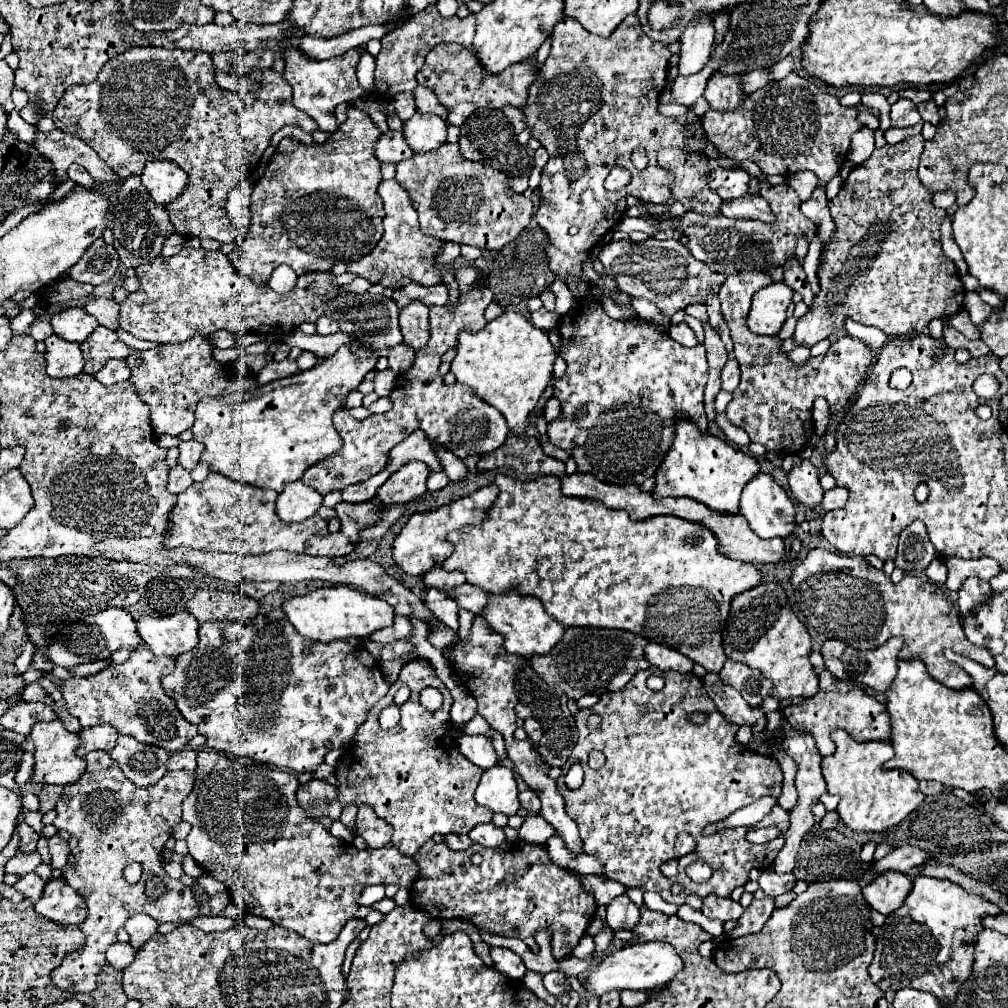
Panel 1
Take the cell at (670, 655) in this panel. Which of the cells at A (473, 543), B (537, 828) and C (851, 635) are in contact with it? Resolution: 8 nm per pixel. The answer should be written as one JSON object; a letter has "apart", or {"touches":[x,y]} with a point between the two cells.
{"A":{"touches":[674,649]},"B":"apart","C":"apart"}

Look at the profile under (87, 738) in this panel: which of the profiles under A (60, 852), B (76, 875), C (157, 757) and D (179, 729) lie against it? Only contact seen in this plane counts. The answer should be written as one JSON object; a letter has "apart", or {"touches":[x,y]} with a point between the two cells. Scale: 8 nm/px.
{"A":"apart","B":{"touches":[96,750]},"C":{"touches":[115,744]},"D":{"touches":[102,724]}}

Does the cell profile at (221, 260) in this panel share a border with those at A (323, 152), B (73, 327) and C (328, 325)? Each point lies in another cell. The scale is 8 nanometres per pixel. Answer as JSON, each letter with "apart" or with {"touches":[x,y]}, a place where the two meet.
{"A":{"touches":[244,275]},"B":"apart","C":{"touches":[331,318]}}

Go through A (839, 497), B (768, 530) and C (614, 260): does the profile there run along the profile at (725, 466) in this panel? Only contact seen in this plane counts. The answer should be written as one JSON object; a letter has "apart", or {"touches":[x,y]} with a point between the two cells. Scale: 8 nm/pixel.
{"A":"apart","B":{"touches":[743,489]},"C":"apart"}

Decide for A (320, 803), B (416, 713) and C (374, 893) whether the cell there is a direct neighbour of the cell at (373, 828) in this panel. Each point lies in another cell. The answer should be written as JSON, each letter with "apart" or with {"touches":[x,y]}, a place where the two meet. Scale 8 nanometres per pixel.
{"A":"apart","B":{"touches":[379,818]},"C":"apart"}

